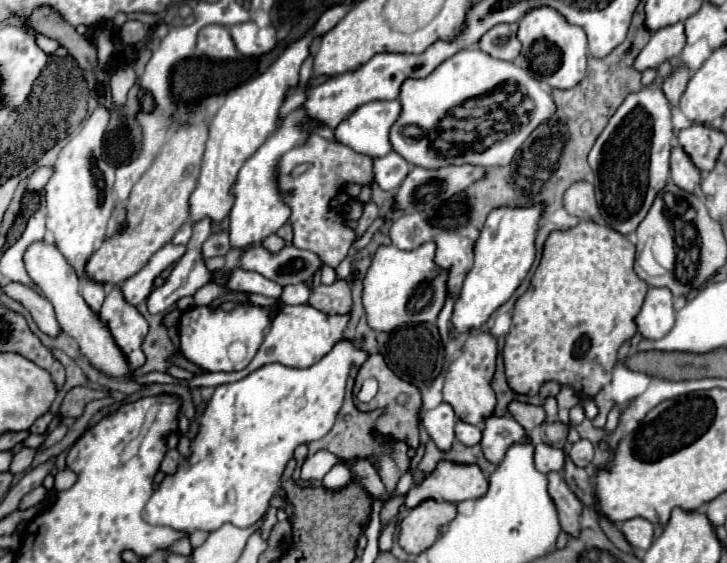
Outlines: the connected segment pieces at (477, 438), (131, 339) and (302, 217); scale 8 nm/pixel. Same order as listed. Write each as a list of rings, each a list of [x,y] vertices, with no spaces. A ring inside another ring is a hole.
[[[459,420],[459,422],[455,424],[455,438],[457,438],[459,442],[463,442],[465,446],[475,446],[475,444],[481,442],[481,428]]]
[[[119,284],[111,288],[99,314],[109,324],[111,334],[115,336],[115,342],[119,344],[119,348],[123,348],[131,368],[143,366],[145,354],[141,350],[141,344],[143,344],[143,338],[147,336],[149,324],[143,318],[143,314],[123,298]]]
[[[313,134],[307,144],[293,148],[283,154],[279,162],[279,188],[285,194],[285,202],[291,206],[291,226],[295,232],[293,246],[301,250],[315,252],[323,264],[337,268],[339,262],[347,256],[351,244],[355,242],[355,232],[345,226],[345,208],[331,208],[331,198],[337,196],[343,184],[369,184],[373,180],[373,160],[369,156],[351,152],[345,144],[335,140],[325,140],[319,134]],[[297,164],[309,164],[307,172],[301,176],[291,176],[291,170]]]

